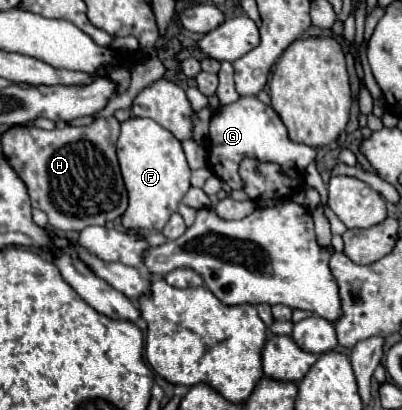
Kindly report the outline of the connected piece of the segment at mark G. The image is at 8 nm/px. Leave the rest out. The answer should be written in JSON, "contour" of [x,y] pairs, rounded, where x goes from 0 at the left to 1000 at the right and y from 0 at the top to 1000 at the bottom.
{"contour":[[[597,237],[587,251],[547,261],[542,276],[522,295],[522,339],[527,339],[527,363],[517,383],[522,412],[537,432],[557,437],[577,461],[602,456],[602,441],[592,432],[592,402],[607,378],[637,383],[647,393],[692,398],[701,417],[721,432],[756,427],[761,407],[786,383],[781,359],[746,354],[716,339],[716,320],[706,300],[697,295],[692,276],[657,251],[642,251],[637,237]]]}

